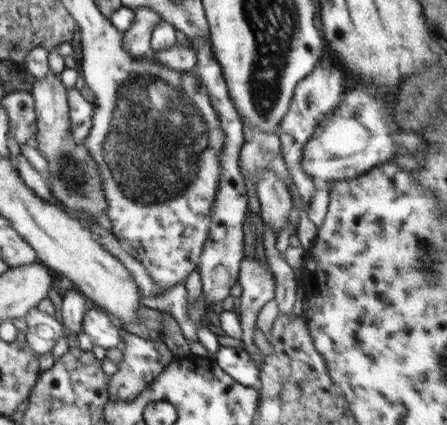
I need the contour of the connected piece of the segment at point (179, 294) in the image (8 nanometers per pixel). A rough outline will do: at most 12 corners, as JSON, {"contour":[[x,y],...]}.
{"contour":[[185,281],[157,296],[143,296],[147,308],[166,311],[184,337],[195,341],[197,326],[187,315]]}

